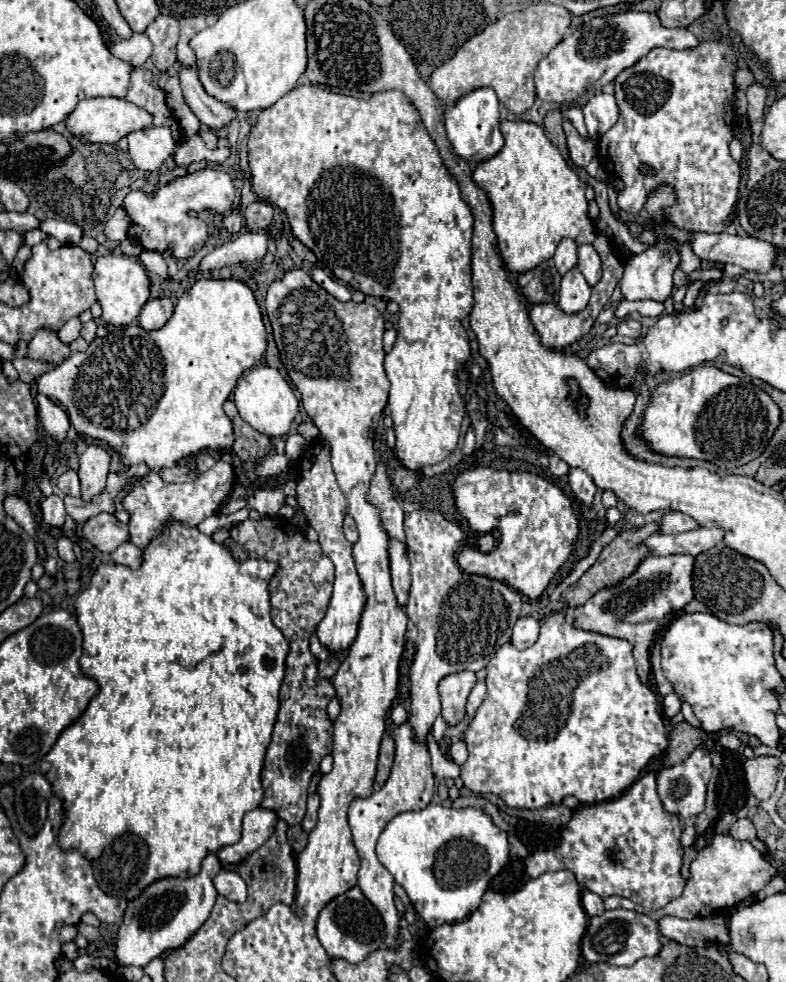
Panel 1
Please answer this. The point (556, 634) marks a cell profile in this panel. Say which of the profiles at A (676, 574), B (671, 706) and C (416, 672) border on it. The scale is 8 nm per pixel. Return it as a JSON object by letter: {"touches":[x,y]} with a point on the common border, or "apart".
{"A":{"touches":[610,636]},"B":{"touches":[660,710]},"C":{"touches":[495,652]}}

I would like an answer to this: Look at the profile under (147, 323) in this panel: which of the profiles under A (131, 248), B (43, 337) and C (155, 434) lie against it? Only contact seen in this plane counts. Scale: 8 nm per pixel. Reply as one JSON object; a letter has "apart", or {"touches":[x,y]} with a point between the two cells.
{"A":"apart","B":"apart","C":{"touches":[158,328]}}

